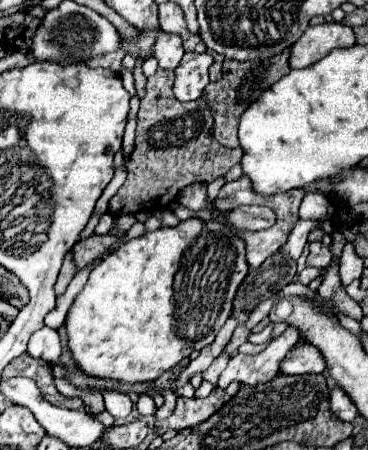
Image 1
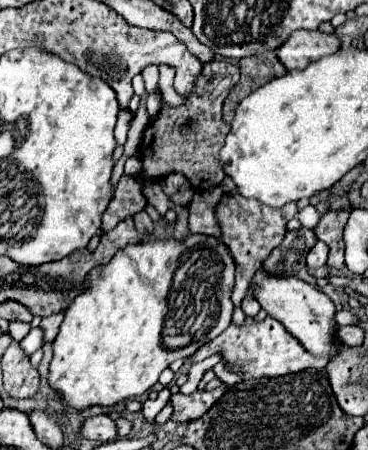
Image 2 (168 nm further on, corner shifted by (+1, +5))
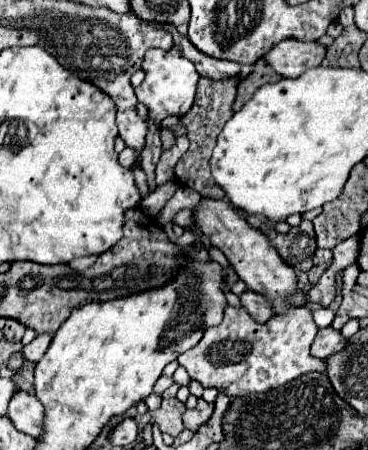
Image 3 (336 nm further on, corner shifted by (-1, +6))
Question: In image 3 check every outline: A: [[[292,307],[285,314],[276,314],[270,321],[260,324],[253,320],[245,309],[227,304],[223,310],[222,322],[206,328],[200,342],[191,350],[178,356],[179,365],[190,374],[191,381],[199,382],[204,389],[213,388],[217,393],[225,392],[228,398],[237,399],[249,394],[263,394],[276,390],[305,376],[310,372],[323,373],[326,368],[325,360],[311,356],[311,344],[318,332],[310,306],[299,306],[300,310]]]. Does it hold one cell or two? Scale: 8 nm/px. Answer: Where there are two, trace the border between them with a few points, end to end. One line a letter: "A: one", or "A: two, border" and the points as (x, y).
A: one

